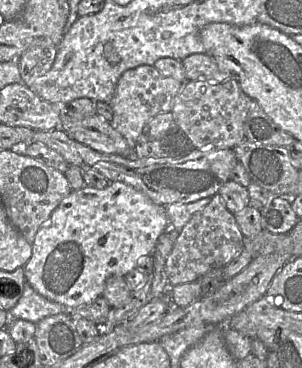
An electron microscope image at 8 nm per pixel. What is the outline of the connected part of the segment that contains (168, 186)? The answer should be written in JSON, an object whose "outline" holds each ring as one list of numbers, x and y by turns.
{"outline":[[36,130,31,142,39,142,56,150,70,165,85,170,96,170,111,182,124,182,137,190,145,193,154,203,167,206,172,203,191,203,202,198,213,197,220,188,230,180,233,168,238,163,233,149,192,149,187,155,180,158,149,158,137,159,134,157,123,157,118,154,107,154,98,152,67,135,63,130]]}

